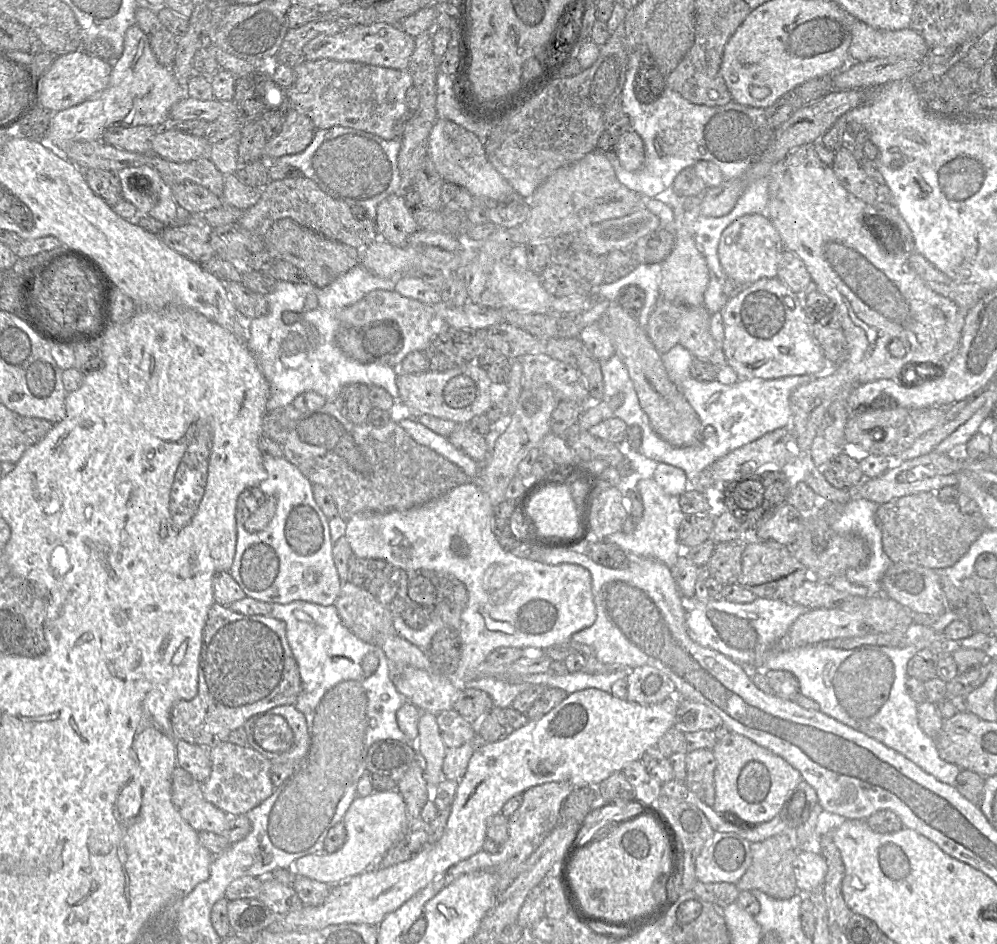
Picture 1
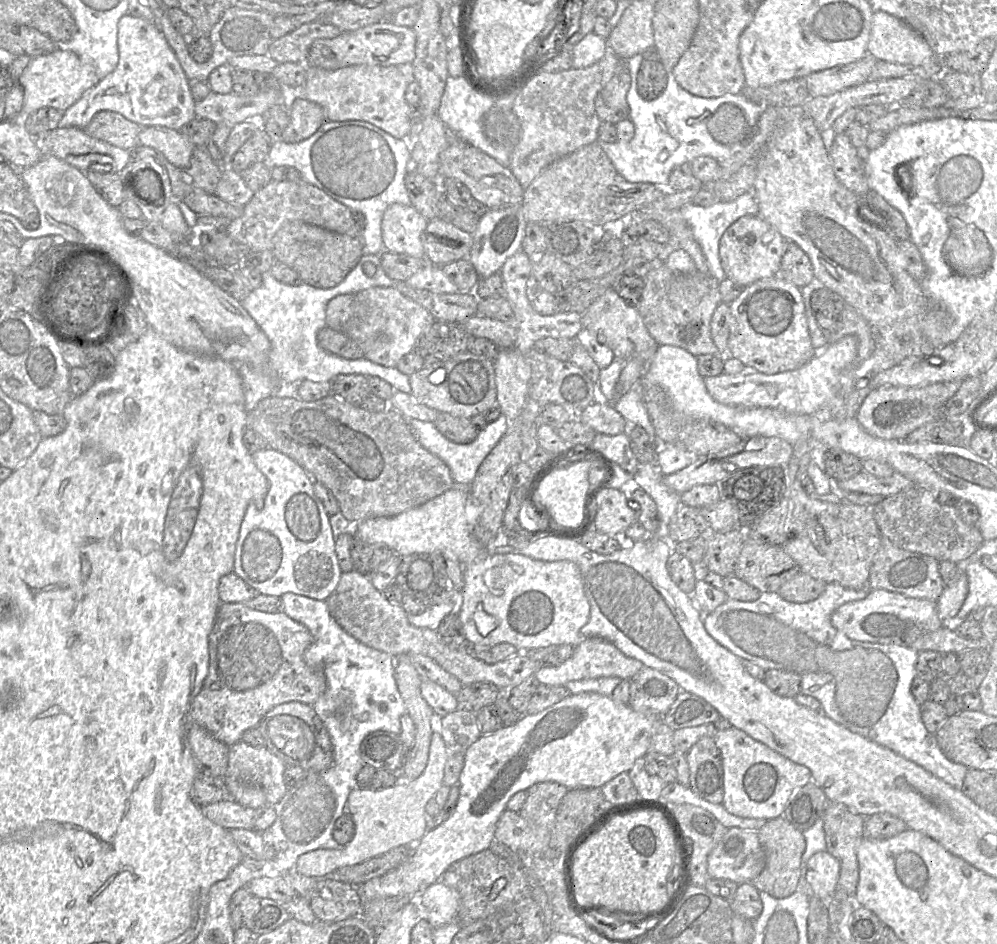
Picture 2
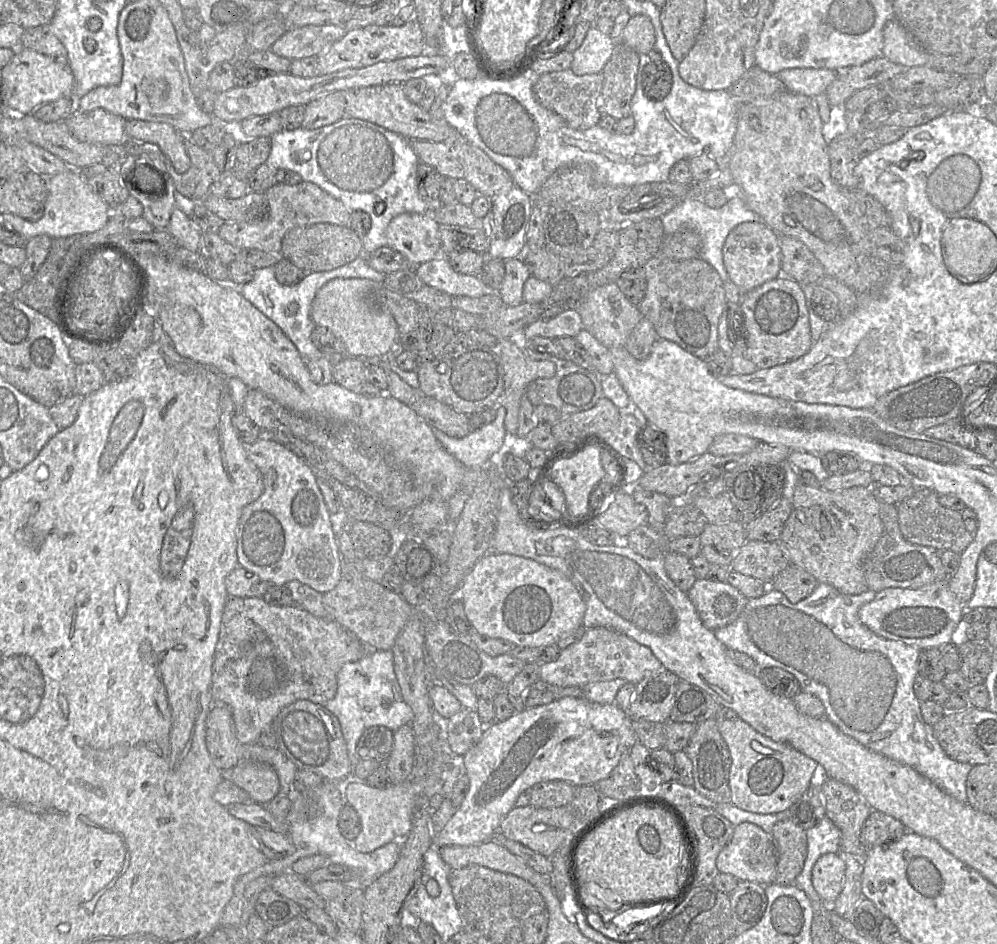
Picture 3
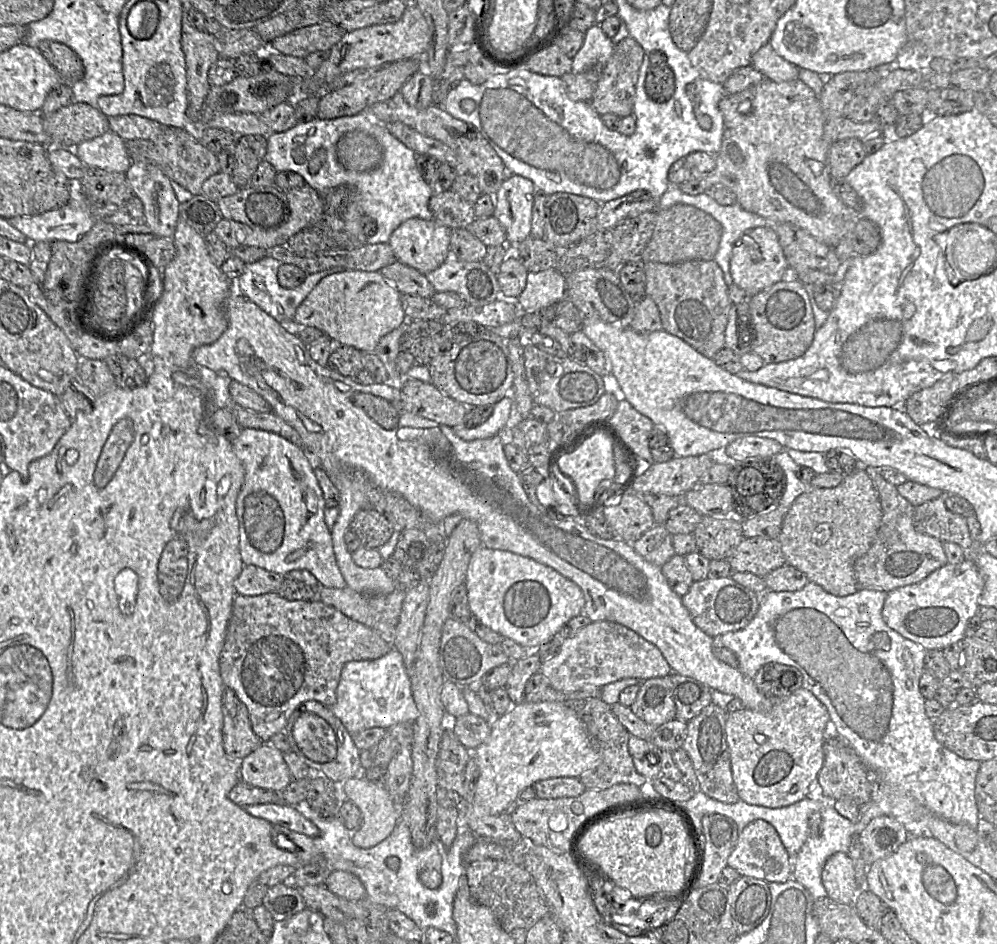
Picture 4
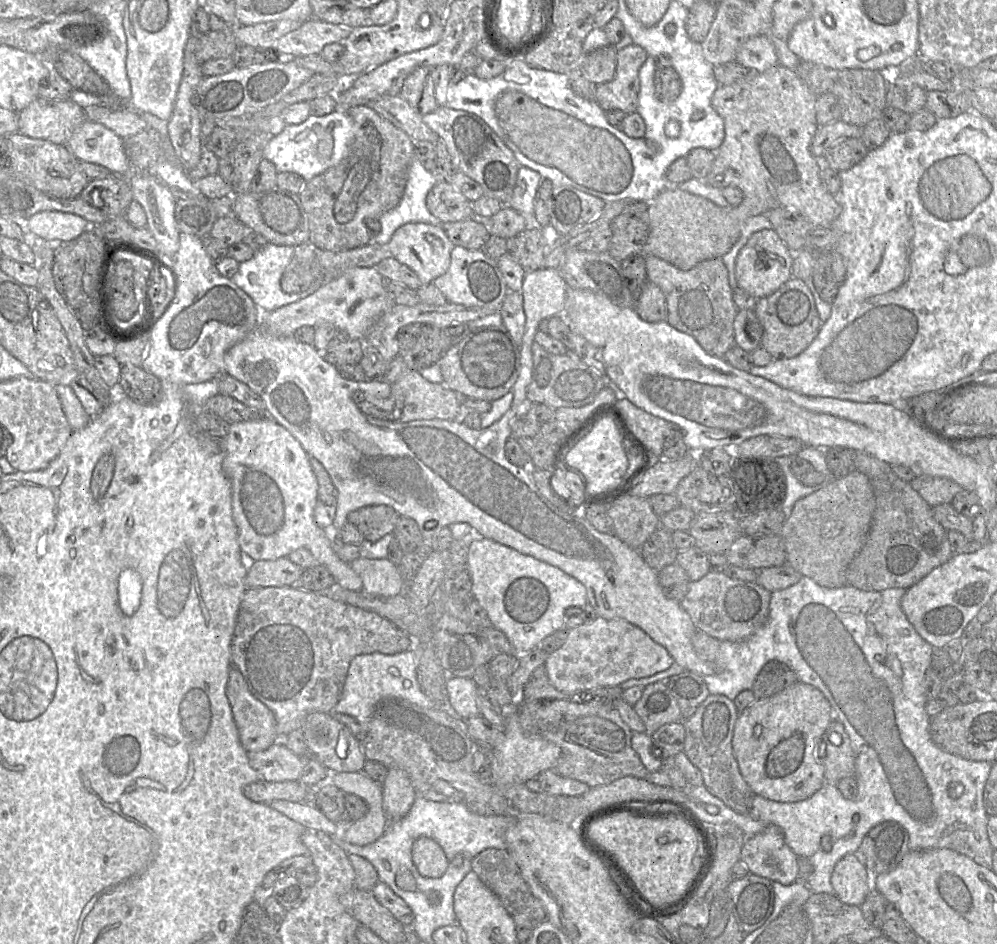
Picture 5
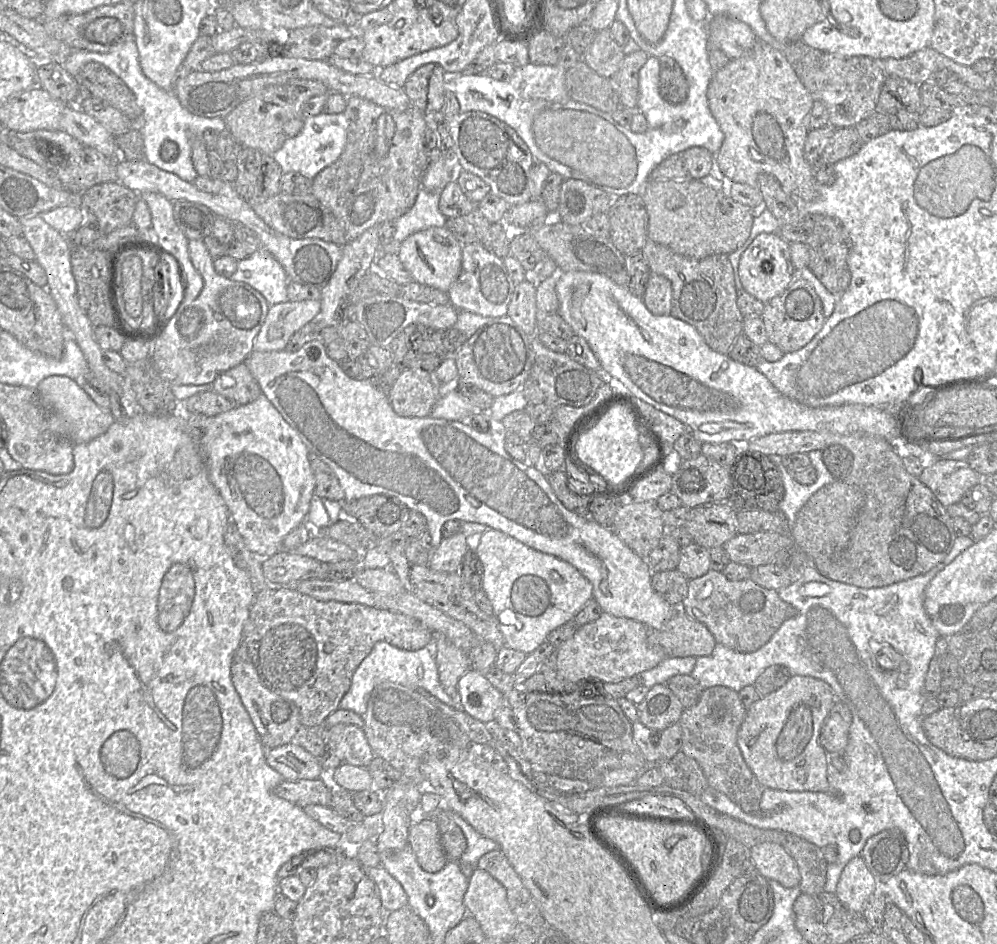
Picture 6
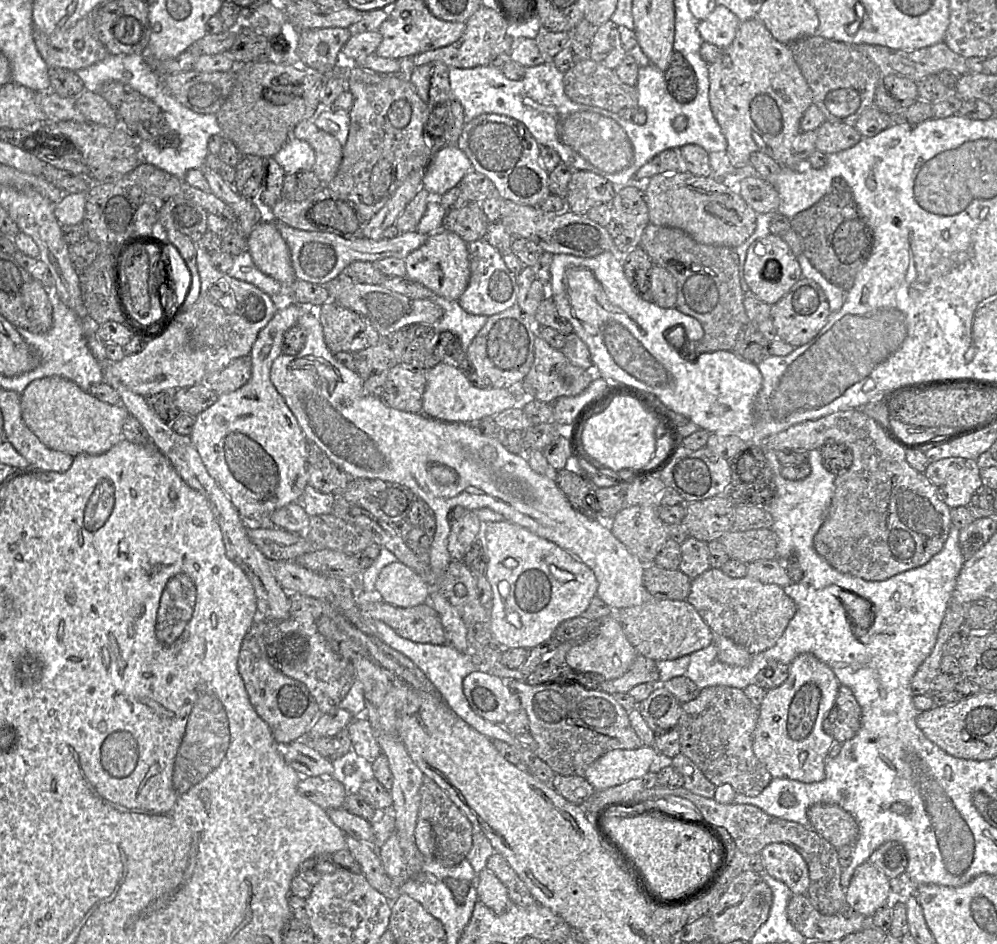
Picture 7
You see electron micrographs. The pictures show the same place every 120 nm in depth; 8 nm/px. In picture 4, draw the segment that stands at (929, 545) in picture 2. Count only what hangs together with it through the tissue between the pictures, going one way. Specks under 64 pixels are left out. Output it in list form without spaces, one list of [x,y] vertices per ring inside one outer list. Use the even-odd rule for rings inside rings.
[[[943,493],[940,497],[926,501],[914,507],[914,528],[920,533],[927,534],[939,539],[941,542],[954,542],[967,551],[973,545],[973,538],[970,535],[970,531],[967,525],[967,517],[953,513],[947,509],[944,502],[945,494],[950,493]]]

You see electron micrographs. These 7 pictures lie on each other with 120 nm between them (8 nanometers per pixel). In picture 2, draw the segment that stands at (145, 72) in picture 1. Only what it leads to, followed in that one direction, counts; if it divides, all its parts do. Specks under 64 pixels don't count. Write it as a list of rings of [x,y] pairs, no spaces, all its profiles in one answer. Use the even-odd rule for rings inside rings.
[[[129,13],[123,15],[118,21],[117,43],[119,60],[114,71],[66,109],[58,127],[84,129],[100,111],[117,112],[141,127],[164,126],[177,131],[196,118],[190,82],[155,23]]]

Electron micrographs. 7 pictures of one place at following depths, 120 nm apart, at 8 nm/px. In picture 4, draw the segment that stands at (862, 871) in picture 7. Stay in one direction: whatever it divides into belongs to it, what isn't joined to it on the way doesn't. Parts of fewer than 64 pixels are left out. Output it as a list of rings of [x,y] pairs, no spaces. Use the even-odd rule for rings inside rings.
[[[844,852],[832,854],[825,862],[821,880],[828,897],[842,904],[854,905],[860,888],[851,858]]]

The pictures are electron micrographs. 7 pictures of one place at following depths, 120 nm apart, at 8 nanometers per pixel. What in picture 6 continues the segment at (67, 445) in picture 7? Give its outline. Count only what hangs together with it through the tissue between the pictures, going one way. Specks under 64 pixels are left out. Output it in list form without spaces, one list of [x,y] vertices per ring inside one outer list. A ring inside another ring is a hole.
[[[67,376],[46,377],[36,389],[50,410],[62,419],[62,436],[68,438],[73,444],[92,441],[104,434],[116,421],[109,410],[100,408],[75,380]]]

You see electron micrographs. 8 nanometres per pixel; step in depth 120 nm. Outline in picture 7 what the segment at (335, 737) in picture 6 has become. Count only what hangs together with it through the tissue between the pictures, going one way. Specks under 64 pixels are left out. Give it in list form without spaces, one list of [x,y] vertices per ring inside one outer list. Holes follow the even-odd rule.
[[[355,717],[347,726],[351,739],[351,747],[356,754],[368,762],[373,763],[381,754],[381,749],[376,740],[376,733],[373,731],[370,722],[366,717]]]

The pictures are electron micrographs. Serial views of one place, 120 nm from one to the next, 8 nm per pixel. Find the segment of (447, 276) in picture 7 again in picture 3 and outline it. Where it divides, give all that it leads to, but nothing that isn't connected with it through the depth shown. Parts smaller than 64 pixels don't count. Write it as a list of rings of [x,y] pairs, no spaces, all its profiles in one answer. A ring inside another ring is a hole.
[[[430,212],[399,214],[388,224],[387,245],[416,267],[441,255],[439,225]]]

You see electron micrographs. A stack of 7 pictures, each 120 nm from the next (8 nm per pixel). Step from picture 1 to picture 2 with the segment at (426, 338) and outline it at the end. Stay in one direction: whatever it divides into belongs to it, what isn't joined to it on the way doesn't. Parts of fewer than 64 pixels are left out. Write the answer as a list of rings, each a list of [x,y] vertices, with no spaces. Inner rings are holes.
[[[395,286],[371,287],[353,294],[343,294],[331,299],[326,307],[326,326],[345,333],[365,351],[365,358],[377,364],[396,367],[399,360],[414,350],[417,339],[436,319],[422,305],[405,296]]]

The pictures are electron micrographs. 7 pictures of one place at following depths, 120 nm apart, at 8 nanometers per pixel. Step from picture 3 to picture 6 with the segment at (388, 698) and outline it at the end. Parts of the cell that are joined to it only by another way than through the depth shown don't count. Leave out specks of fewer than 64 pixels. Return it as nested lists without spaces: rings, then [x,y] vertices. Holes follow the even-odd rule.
[[[384,641],[377,642],[356,668],[351,679],[351,685],[342,697],[338,709],[351,710],[363,716],[366,713],[368,700],[373,689],[385,681],[397,683],[414,690],[423,688],[444,704],[463,710],[460,695],[457,694],[456,697],[449,696],[439,681],[434,647],[425,646],[419,650],[408,651]]]

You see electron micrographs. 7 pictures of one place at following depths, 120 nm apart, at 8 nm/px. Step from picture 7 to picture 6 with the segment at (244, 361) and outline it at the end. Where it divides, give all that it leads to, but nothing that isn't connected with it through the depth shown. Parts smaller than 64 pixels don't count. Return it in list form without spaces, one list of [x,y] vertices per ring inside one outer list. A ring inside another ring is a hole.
[[[245,362],[219,375],[212,386],[214,392],[233,401],[236,405],[251,403],[262,394]]]

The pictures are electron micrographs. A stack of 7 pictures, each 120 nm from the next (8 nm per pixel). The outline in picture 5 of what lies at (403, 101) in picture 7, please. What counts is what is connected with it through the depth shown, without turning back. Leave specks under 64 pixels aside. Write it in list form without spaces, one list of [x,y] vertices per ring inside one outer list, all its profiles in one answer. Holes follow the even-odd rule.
[[[368,105],[353,106],[350,109],[348,109],[348,114],[353,120],[354,135],[355,135],[350,155],[346,159],[341,161],[338,165],[313,177],[309,181],[306,181],[304,187],[299,193],[302,205],[308,216],[309,233],[310,233],[309,243],[313,244],[317,248],[329,251],[346,251],[357,247],[362,247],[372,242],[372,238],[369,235],[369,232],[366,227],[366,220],[370,217],[379,218],[383,213],[393,209],[399,204],[399,202],[403,197],[405,186],[407,183],[410,163],[415,157],[415,142],[411,139],[411,137],[407,135],[403,130],[396,127],[389,120],[382,117]]]

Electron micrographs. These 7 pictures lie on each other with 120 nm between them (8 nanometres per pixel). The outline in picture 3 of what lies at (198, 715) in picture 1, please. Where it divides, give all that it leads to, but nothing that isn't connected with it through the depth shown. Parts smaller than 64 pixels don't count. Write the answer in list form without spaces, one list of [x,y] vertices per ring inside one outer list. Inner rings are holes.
[[[228,597],[222,614],[221,628],[214,654],[211,680],[212,697],[214,702],[222,702],[230,708],[238,741],[243,746],[255,744],[263,730],[271,729],[274,719],[284,707],[297,700],[309,700],[315,704],[324,706],[336,694],[337,674],[340,668],[345,663],[361,659],[370,650],[372,649],[363,644],[356,636],[341,627],[334,620],[330,618],[318,618],[297,605],[274,606],[266,603],[262,597]]]

